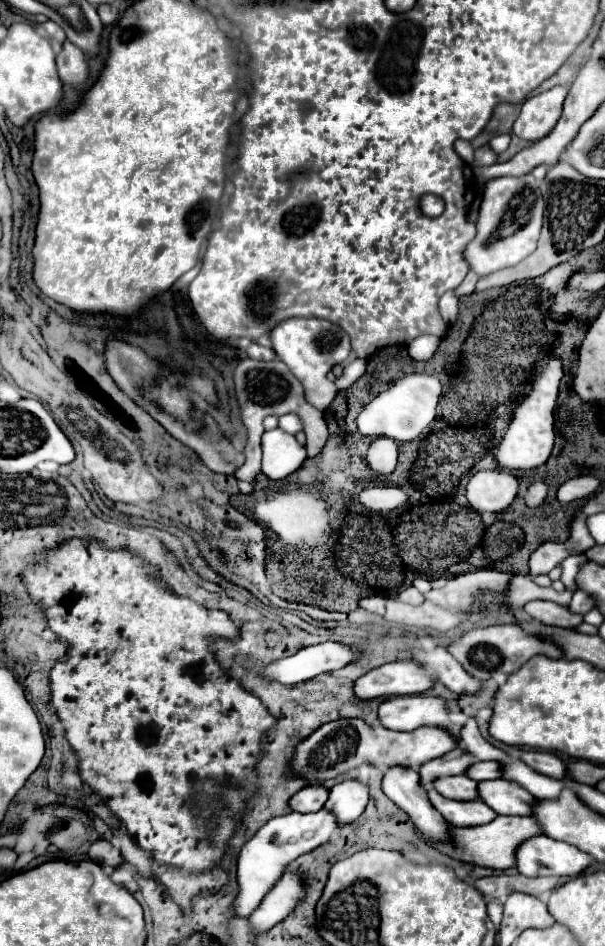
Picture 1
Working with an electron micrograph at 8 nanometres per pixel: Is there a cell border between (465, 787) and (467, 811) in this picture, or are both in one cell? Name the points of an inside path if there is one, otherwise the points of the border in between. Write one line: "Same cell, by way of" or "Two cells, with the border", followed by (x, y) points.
Two cells, with the border (432, 787), (435, 787), (435, 790), (441, 796), (451, 800), (461, 802), (481, 800)

